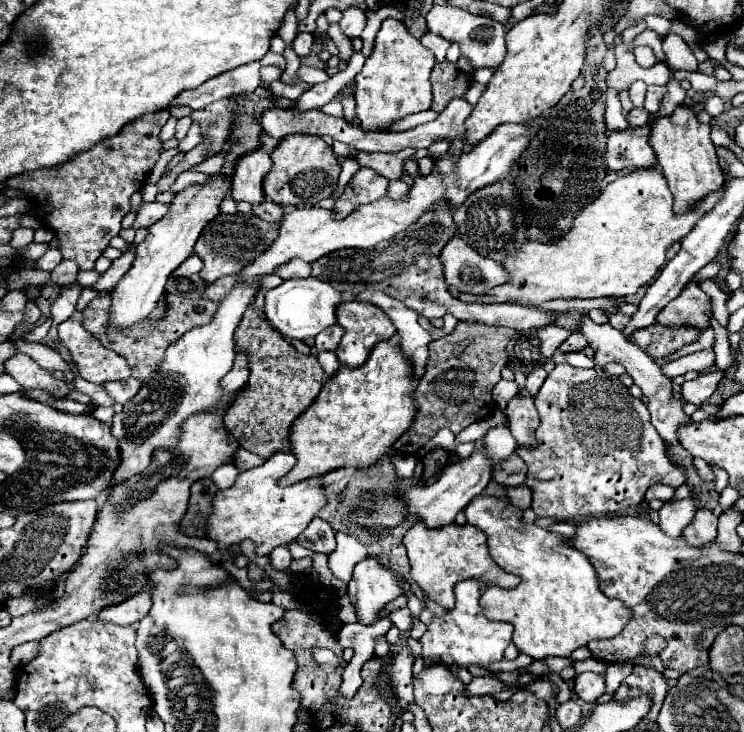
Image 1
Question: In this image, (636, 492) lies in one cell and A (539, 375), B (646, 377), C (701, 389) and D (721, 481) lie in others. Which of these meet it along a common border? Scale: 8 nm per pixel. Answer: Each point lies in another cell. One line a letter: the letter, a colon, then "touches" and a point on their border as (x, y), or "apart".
A: touches (541, 384)
B: touches (660, 436)
C: apart
D: apart

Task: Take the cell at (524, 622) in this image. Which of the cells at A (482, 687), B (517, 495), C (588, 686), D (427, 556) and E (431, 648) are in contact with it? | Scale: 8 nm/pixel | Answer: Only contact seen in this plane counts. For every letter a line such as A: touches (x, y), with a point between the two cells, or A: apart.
A: apart
B: touches (513, 504)
C: apart
D: touches (496, 561)
E: touches (494, 619)

